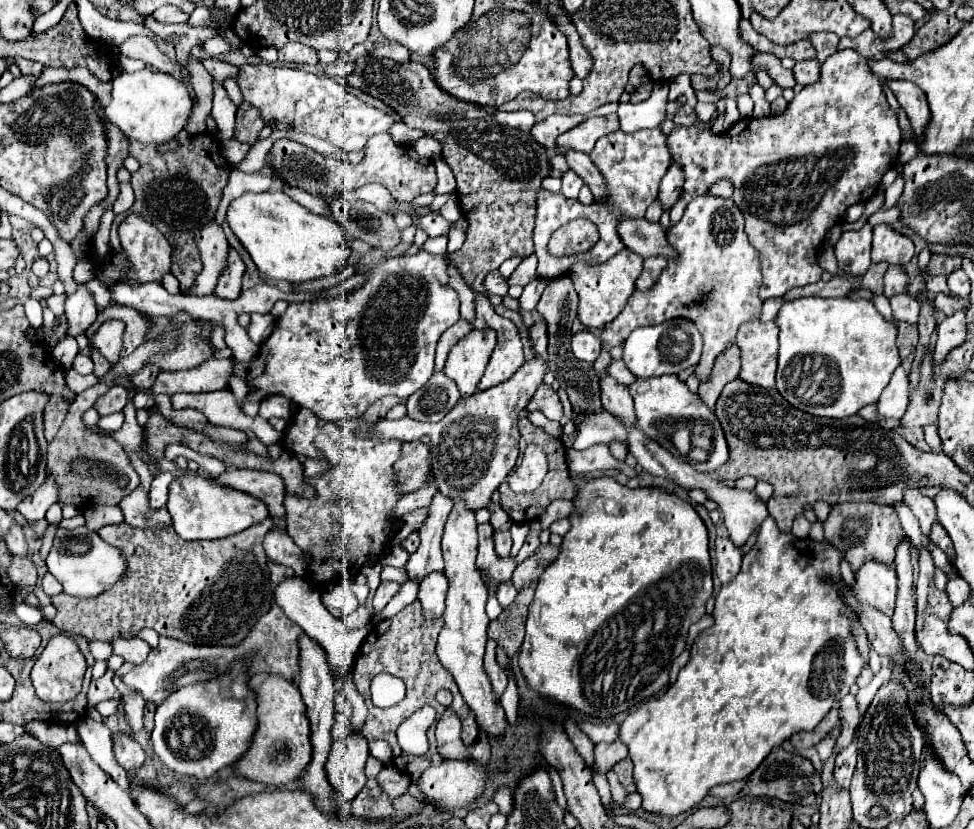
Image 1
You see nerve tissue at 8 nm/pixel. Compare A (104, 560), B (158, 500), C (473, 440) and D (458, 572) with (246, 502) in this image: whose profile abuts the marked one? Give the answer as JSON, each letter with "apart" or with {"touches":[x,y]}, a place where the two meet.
{"A":"apart","B":{"touches":[168,490]},"C":"apart","D":"apart"}

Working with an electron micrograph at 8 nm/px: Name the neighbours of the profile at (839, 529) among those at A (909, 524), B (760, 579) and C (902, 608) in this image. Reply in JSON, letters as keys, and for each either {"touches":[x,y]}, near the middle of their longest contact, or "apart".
{"A":{"touches":[898,519]},"B":{"touches":[875,559]},"C":{"touches":[896,547]}}

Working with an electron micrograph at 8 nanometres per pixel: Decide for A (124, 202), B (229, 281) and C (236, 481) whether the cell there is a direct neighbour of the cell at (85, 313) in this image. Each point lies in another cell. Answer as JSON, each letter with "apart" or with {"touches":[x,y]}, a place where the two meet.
{"A":"apart","B":"apart","C":"apart"}

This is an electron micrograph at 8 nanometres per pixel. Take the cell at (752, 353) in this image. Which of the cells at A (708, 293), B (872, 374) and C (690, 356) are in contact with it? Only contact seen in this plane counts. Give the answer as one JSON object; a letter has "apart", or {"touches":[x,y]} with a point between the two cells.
{"A":{"touches":[741,324]},"B":{"touches":[778,352]},"C":"apart"}

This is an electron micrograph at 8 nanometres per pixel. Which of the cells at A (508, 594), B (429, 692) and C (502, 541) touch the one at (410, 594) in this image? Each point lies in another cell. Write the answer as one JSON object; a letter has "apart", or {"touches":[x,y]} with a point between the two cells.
{"A":"apart","B":{"touches":[398,611]},"C":"apart"}

